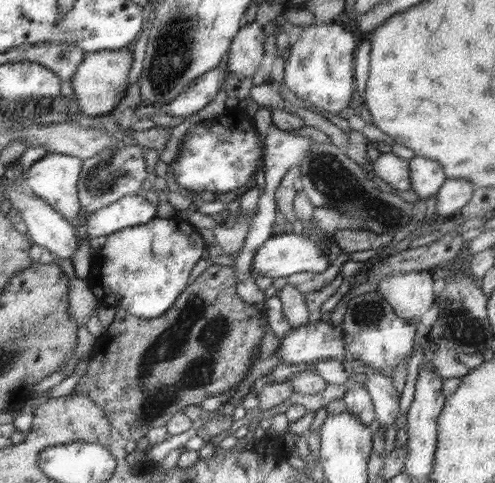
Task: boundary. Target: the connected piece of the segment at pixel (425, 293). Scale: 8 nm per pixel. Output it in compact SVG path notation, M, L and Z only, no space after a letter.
M414 271L394 274L375 282L375 290L384 297L394 312L417 326L421 317L436 302L438 282L432 271Z

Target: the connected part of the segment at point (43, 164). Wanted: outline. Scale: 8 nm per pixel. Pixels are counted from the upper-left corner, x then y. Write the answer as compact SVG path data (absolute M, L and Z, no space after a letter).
M48 153L24 171L25 185L28 189L32 189L35 196L52 205L62 217L71 223L71 226L75 226L78 221L76 216L78 216L78 210L80 210L77 186L81 170L82 164L80 164L78 157L70 156L68 153Z

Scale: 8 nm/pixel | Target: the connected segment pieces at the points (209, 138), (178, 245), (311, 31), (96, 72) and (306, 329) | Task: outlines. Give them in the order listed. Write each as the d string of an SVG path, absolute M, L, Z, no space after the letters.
M237 107L226 108L212 119L200 121L185 132L180 141L180 153L172 170L175 181L183 188L200 192L234 192L250 182L254 172L263 168L265 144L253 117Z
M175 216L169 219L153 218L150 223L135 228L126 228L106 238L106 244L92 256L92 270L85 279L98 303L116 310L124 309L146 320L157 319L166 314L188 287L188 278L196 262L202 260L206 250L204 238L190 222Z
M320 22L318 25L304 27L298 38L296 43L291 46L290 55L284 67L284 82L288 86L288 90L293 92L296 98L310 102L314 108L328 112L328 114L338 114L346 106L352 106L350 100L352 100L352 94L355 94L354 72L352 72L352 68L354 68L352 58L354 58L354 50L356 50L354 34L344 30L335 22Z
M121 48L118 51L98 51L85 53L84 60L74 72L71 84L81 114L97 117L108 114L118 106L126 88L128 74L132 68L132 50Z
M330 320L308 322L293 328L281 339L278 353L280 363L300 366L320 360L347 360L345 333L342 326L334 326Z

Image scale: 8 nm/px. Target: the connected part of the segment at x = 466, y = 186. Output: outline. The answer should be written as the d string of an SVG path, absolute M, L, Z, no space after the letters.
M447 178L436 194L436 218L445 218L460 211L472 199L475 187L466 179Z

